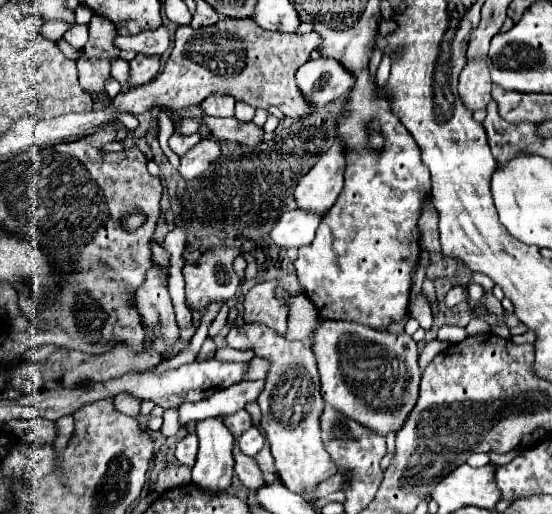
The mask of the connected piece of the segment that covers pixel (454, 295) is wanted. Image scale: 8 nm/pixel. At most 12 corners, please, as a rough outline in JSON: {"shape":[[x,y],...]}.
{"shape":[[455,285],[445,295],[445,307],[453,309],[467,297],[467,289]]}

